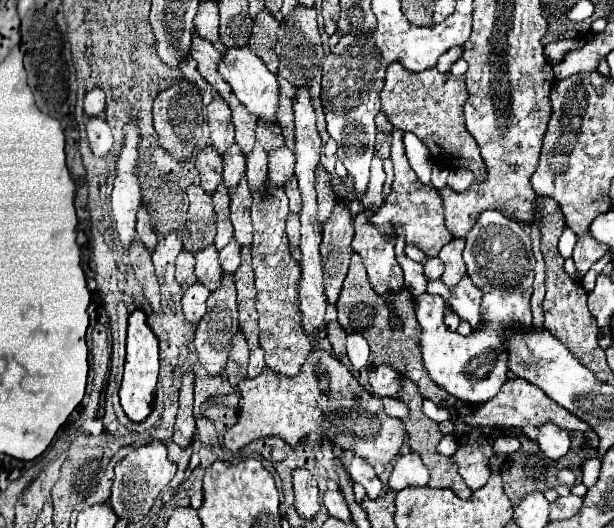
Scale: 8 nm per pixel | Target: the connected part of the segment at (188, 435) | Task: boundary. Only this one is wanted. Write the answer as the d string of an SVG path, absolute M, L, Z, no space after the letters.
M193 372L183 374L183 384L179 390L179 412L173 432L173 442L179 448L191 446L195 436L195 418L193 418Z

